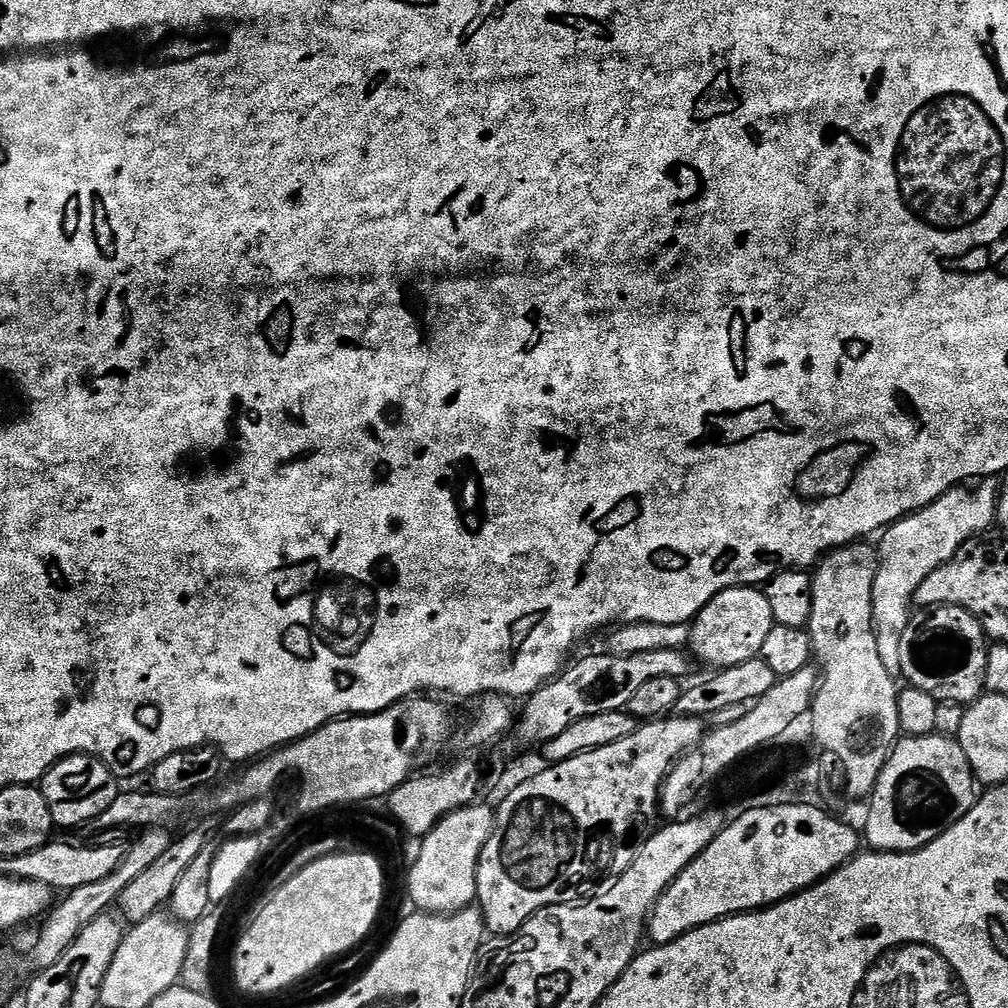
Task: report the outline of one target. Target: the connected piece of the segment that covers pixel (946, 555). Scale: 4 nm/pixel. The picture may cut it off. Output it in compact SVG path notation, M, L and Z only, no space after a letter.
M996 478L965 482L942 494L942 498L930 506L888 525L879 537L880 569L874 578L872 605L878 655L892 677L899 677L902 670L902 634L912 618L918 586L922 586L938 566L950 562L967 540L987 533L988 527L997 523L1001 487L1001 481Z

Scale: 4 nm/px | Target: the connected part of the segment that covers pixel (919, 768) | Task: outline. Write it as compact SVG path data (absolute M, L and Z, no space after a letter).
M933 734L930 736L904 736L888 755L888 765L882 770L876 788L870 797L872 809L868 821L862 824L862 836L869 849L878 852L916 852L934 838L946 834L974 807L978 799L978 781L966 762L966 750L959 739Z

